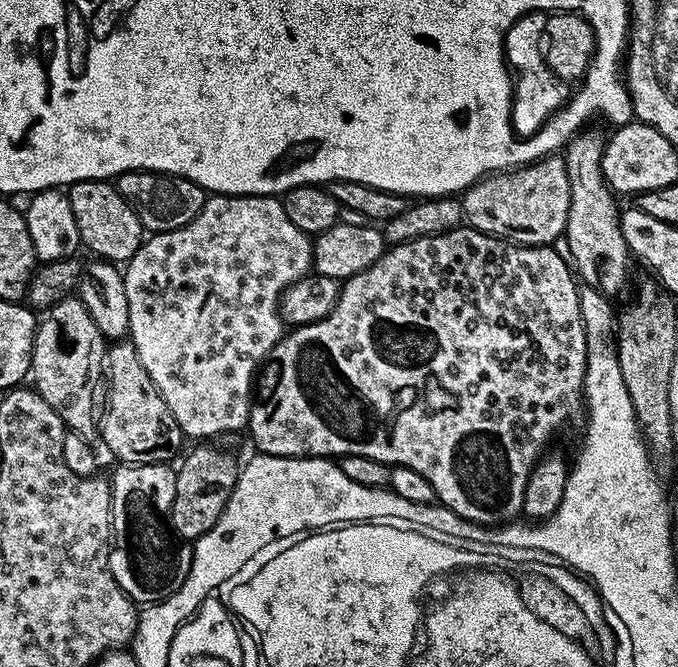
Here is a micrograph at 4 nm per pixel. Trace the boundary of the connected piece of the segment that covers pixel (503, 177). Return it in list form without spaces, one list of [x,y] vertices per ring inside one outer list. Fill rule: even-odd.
[[[548,154],[528,165],[529,168],[520,168],[517,172],[500,170],[489,174],[463,193],[467,227],[521,246],[552,246],[565,235],[570,182],[563,159]]]

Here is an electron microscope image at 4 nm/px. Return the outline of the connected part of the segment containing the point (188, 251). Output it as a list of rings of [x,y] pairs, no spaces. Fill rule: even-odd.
[[[223,194],[209,195],[200,213],[186,226],[169,232],[157,232],[147,238],[149,240],[145,239],[141,243],[140,248],[132,255],[131,260],[127,261],[122,272],[126,286],[126,302],[130,302],[128,336],[130,343],[136,347],[142,366],[146,366],[146,374],[150,374],[154,386],[158,386],[166,406],[170,406],[170,414],[174,414],[181,433],[185,437],[216,436],[219,432],[236,432],[239,428],[240,431],[247,429],[250,397],[254,392],[254,377],[258,372],[258,361],[267,357],[286,332],[281,313],[280,316],[276,313],[276,303],[281,303],[282,293],[296,280],[309,275],[314,264],[313,241],[305,232],[298,230],[298,226],[294,226],[290,218],[286,218],[284,205],[276,196],[225,196]]]

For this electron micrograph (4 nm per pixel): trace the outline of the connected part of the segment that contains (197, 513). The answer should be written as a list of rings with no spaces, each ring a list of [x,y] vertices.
[[[196,448],[181,462],[180,473],[174,483],[175,507],[170,513],[172,529],[181,540],[195,542],[215,529],[224,511],[226,497],[236,485],[237,475],[238,464],[216,448]]]

